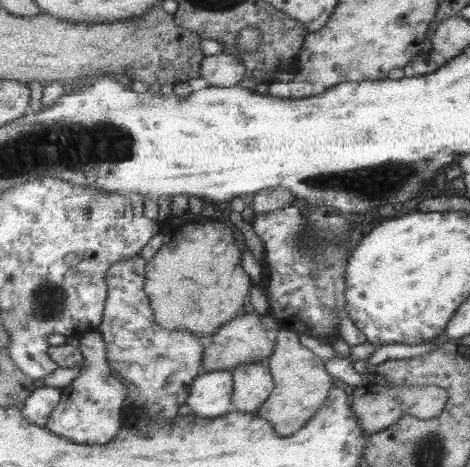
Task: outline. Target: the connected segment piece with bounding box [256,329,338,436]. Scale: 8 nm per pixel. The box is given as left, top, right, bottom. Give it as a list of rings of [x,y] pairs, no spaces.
[[[281,329],[277,333],[275,352],[269,361],[276,387],[272,396],[265,402],[264,408],[256,412],[265,420],[269,420],[281,436],[291,436],[299,432],[317,411],[325,406],[332,388],[338,384],[334,376],[329,373],[326,362],[303,346],[299,335],[288,329]]]

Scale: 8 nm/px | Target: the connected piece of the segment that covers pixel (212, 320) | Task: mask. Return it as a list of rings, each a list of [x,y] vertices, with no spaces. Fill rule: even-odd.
[[[169,218],[163,230],[165,244],[145,267],[144,291],[152,302],[159,325],[173,330],[185,328],[209,341],[225,324],[241,316],[253,282],[243,268],[241,248],[227,223],[189,222],[177,227],[171,235],[168,224]]]

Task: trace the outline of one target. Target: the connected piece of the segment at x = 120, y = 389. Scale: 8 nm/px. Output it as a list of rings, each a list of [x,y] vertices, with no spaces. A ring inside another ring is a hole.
[[[91,332],[75,342],[84,356],[83,368],[77,377],[62,389],[64,396],[59,407],[53,411],[46,428],[77,444],[104,445],[111,442],[121,430],[122,408],[129,396],[129,388],[126,382],[111,376],[108,345],[101,332]]]

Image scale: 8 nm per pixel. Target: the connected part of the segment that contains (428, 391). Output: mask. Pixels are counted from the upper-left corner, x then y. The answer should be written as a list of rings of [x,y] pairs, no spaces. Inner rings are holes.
[[[368,383],[356,387],[351,396],[353,412],[360,417],[361,426],[366,435],[383,432],[399,422],[403,415],[412,415],[421,420],[437,418],[447,406],[450,396],[448,391],[437,385],[431,386],[386,386],[380,383]]]

